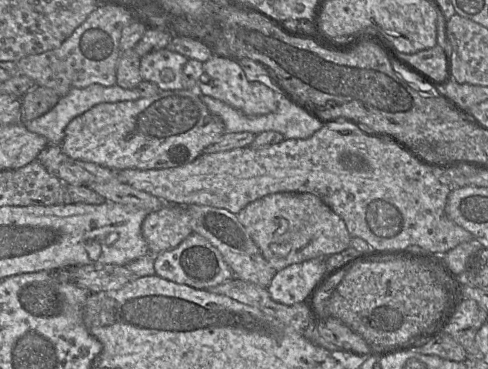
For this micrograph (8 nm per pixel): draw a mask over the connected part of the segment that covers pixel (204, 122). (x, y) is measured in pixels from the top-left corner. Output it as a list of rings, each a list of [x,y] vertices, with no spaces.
[[[183,88],[159,91],[151,97],[134,101],[97,104],[69,123],[60,146],[72,159],[96,163],[114,171],[166,169],[193,162],[207,146],[216,143],[224,134],[223,121],[209,111],[198,92]]]

